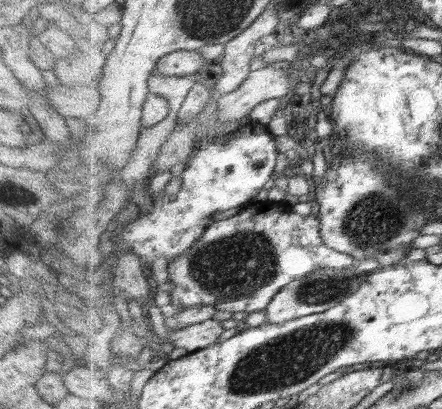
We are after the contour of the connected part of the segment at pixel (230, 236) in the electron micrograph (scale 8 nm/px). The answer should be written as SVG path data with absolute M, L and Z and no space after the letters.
M252 202L234 216L213 222L197 245L168 262L171 303L177 307L212 305L221 311L263 311L273 298L292 281L308 276L317 269L330 267L337 271L354 268L355 258L339 253L323 242L321 220L317 215L298 215L283 202Z

